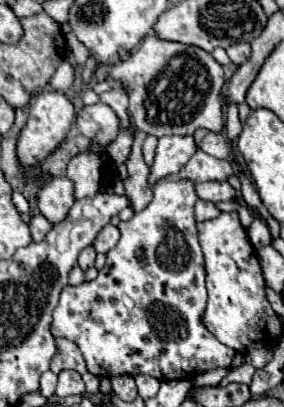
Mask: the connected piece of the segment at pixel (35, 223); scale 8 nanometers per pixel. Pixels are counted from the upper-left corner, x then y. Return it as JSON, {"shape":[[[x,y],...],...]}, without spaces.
{"shape":[[[37,214],[37,216],[33,216],[33,220],[31,220],[29,228],[31,228],[33,242],[41,242],[41,240],[45,238],[45,234],[53,228],[53,224],[51,224],[43,214]]]}

